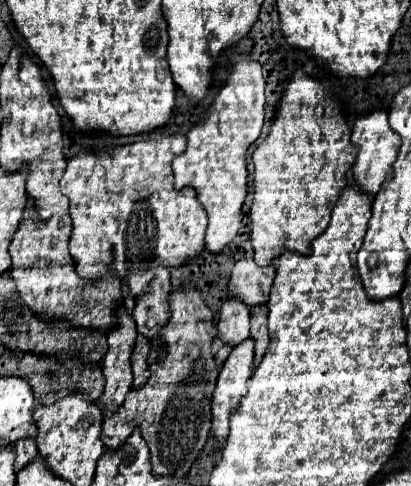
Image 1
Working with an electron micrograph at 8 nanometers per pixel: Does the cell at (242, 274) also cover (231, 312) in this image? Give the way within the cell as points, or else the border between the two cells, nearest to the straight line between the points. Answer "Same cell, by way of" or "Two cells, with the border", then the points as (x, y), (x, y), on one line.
Two cells, with the border (229, 299), (240, 300), (240, 302), (243, 302), (249, 309), (251, 309)

